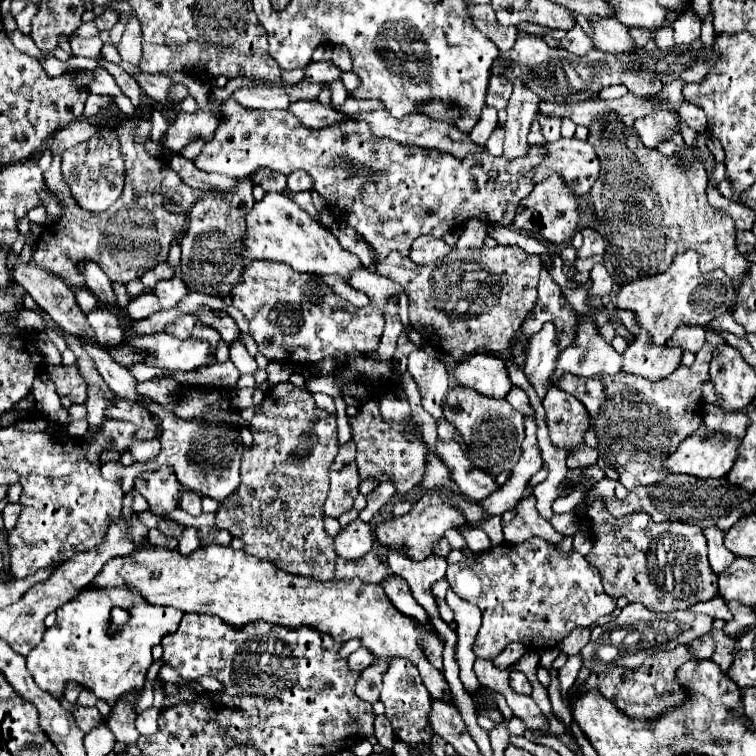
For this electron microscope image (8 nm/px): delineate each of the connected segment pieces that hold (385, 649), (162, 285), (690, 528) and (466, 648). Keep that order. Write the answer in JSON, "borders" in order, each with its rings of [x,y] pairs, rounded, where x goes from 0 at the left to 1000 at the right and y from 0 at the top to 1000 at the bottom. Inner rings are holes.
{"borders":[[[[276,720],[255,728],[253,733],[239,733],[234,725],[187,725],[171,735],[160,735],[152,741],[144,741],[136,749],[136,757],[126,762],[120,770],[123,778],[144,778],[144,775],[173,775],[179,778],[189,794],[197,799],[213,799],[213,802],[229,802],[237,804],[239,810],[261,810],[261,812],[279,812],[290,815],[298,825],[306,831],[316,833],[324,831],[327,825],[337,820],[348,820],[356,825],[369,825],[377,831],[396,831],[396,828],[409,828],[417,831],[427,839],[435,839],[443,849],[459,849],[462,841],[475,844],[478,854],[485,857],[496,873],[520,873],[520,870],[536,870],[544,878],[552,881],[560,907],[567,913],[573,926],[586,926],[586,929],[599,929],[594,905],[586,894],[583,886],[578,886],[567,873],[560,857],[554,854],[552,844],[560,836],[575,836],[570,825],[554,825],[552,820],[544,820],[541,815],[530,812],[507,778],[501,772],[480,772],[478,767],[433,767],[433,770],[419,770],[406,762],[390,762],[382,757],[374,757],[364,751],[361,746],[337,741],[335,735],[327,735],[321,728],[311,728],[306,722],[290,722],[290,720]]],[[[237,365],[226,368],[226,370],[210,370],[205,378],[205,389],[210,394],[213,407],[229,407],[250,384],[245,381],[242,370]]],[[[782,646],[771,648],[771,675],[782,693],[784,725],[774,738],[792,754],[806,788],[827,788],[832,796],[848,796],[864,810],[909,807],[922,796],[946,791],[948,762],[940,757],[940,746],[935,746],[935,717],[925,696],[906,690],[869,693],[853,677],[837,677],[813,688],[792,659],[776,664],[779,651]],[[869,730],[877,730],[880,738],[872,738]]],[[[597,778],[591,780],[589,788],[591,802],[599,807],[602,812],[602,825],[604,825],[604,878],[607,878],[607,897],[615,907],[615,913],[623,918],[631,913],[631,907],[636,907],[631,902],[631,894],[626,889],[626,876],[628,876],[628,862],[626,862],[626,849],[636,825],[636,810],[634,804],[628,804],[628,799],[612,794],[610,788],[602,788],[602,783],[597,783]]]]}

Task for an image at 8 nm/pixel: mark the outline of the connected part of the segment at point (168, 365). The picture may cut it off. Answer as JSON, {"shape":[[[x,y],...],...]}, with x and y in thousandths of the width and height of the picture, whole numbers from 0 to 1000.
{"shape":[[[218,439],[173,444],[171,447],[179,460],[194,460],[194,466],[205,466],[205,487],[213,489],[261,489],[263,484],[276,481],[274,476],[274,455],[258,447],[231,450]]]}

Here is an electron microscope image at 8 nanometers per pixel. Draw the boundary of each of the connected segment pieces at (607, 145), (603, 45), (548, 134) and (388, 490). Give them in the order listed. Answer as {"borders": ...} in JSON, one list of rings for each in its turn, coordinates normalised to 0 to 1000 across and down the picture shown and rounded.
{"borders":[[[[808,153],[806,161],[808,164],[787,161],[779,167],[782,177],[776,185],[784,190],[795,212],[795,230],[779,254],[784,265],[787,286],[771,296],[779,296],[795,307],[819,360],[824,360],[827,368],[832,370],[861,365],[861,362],[869,362],[869,354],[885,352],[896,333],[917,328],[925,333],[925,357],[930,362],[943,357],[956,357],[967,370],[983,370],[985,365],[991,365],[993,349],[988,347],[985,339],[975,333],[975,325],[972,325],[970,288],[935,270],[935,259],[933,259],[935,228],[930,214],[919,212],[917,220],[906,225],[903,212],[888,214],[882,206],[872,204],[869,198],[851,193],[845,180],[827,180],[829,169],[821,164],[816,153]]],[[[784,19],[779,21],[779,32],[784,37],[784,45],[782,45],[784,63],[795,69],[837,69],[840,66],[832,40],[813,24],[795,24]]],[[[710,153],[710,161],[718,169],[718,180],[724,188],[739,185],[739,169],[742,169],[742,156],[737,153]]],[[[509,635],[507,640],[501,640],[488,656],[485,656],[485,672],[475,677],[475,685],[480,690],[488,690],[499,675],[504,675],[517,659],[522,656],[522,646],[517,646],[517,635]]]]}

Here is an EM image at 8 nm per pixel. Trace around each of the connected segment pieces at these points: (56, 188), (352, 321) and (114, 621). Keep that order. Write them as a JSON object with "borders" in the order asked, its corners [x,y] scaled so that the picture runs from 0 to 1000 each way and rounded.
{"borders":[[[[104,156],[89,169],[78,172],[67,185],[70,217],[60,228],[60,243],[67,249],[89,272],[83,288],[75,296],[60,299],[54,307],[52,320],[46,323],[44,347],[54,354],[78,362],[86,373],[97,378],[110,376],[110,365],[99,357],[99,347],[104,344],[123,344],[128,347],[144,370],[152,373],[173,373],[187,368],[194,357],[205,354],[208,349],[221,347],[224,328],[229,317],[239,315],[245,304],[245,294],[253,278],[253,270],[263,262],[263,254],[247,246],[234,228],[226,225],[224,214],[216,206],[202,206],[192,198],[192,188],[200,180],[200,159],[197,156],[176,156],[163,164],[155,164],[157,185],[160,185],[160,204],[168,222],[168,241],[163,259],[139,280],[115,280],[110,278],[97,262],[83,230],[78,230],[81,206],[86,198],[97,196],[104,188],[112,188],[126,177],[126,167],[118,164],[115,156]]],[[[337,344],[324,354],[321,370],[308,378],[308,405],[324,415],[329,423],[329,442],[337,447],[340,460],[348,471],[356,476],[369,476],[369,479],[388,479],[388,481],[417,481],[430,471],[467,471],[467,476],[448,476],[451,487],[470,489],[478,500],[483,500],[483,508],[491,511],[493,516],[501,513],[501,508],[515,505],[517,500],[517,481],[512,479],[493,479],[485,476],[483,468],[493,466],[501,458],[507,434],[509,434],[509,421],[501,410],[496,407],[470,407],[459,397],[448,394],[430,373],[414,370],[409,362],[390,360],[382,349],[369,349],[369,347],[353,347],[353,344]]],[[[149,804],[147,807],[147,825],[144,825],[144,839],[152,839],[157,836],[165,825],[168,825],[168,817],[171,817],[171,810],[165,804]]]]}

